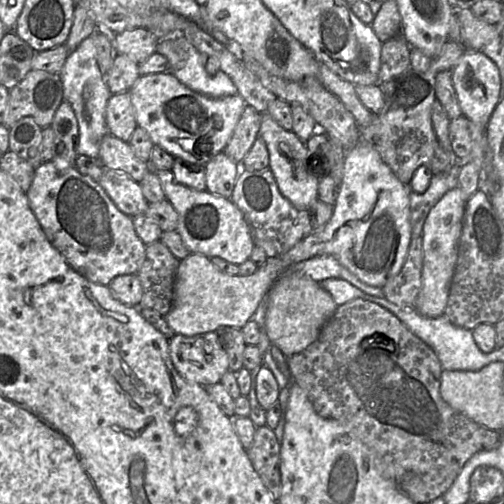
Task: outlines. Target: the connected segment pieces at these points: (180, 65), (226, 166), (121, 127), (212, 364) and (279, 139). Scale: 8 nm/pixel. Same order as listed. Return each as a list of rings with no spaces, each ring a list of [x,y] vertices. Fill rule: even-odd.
[[[185,37],[160,39],[156,53],[165,56],[169,71],[189,89],[213,98],[233,96],[238,90],[221,70],[209,75],[205,69],[207,56],[202,55]]]
[[[223,151],[204,166],[206,190],[216,196],[231,198],[241,164],[234,162]]]
[[[129,92],[112,94],[106,105],[105,121],[108,133],[128,142],[138,127]]]
[[[216,332],[196,336],[175,334],[169,340],[175,370],[187,382],[202,387],[218,383],[229,371],[229,360]]]
[[[263,115],[259,137],[266,144],[269,153],[269,169],[272,171],[281,194],[296,208],[308,210],[318,199],[320,179],[310,172],[309,152],[305,143],[291,131],[283,129],[268,115]]]

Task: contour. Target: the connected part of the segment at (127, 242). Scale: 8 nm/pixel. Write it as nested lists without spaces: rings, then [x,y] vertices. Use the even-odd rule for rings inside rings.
[[[52,161],[42,162],[35,168],[26,195],[49,242],[77,273],[104,286],[108,286],[117,276],[137,274],[145,259],[146,244],[136,234],[133,218],[116,207],[96,179],[80,173],[76,167],[58,169]]]

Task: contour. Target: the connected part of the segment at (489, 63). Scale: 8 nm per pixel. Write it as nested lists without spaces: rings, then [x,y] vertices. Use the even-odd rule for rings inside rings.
[[[466,50],[451,70],[451,80],[462,115],[486,129],[492,112],[500,101],[501,79],[497,65],[482,51]]]

